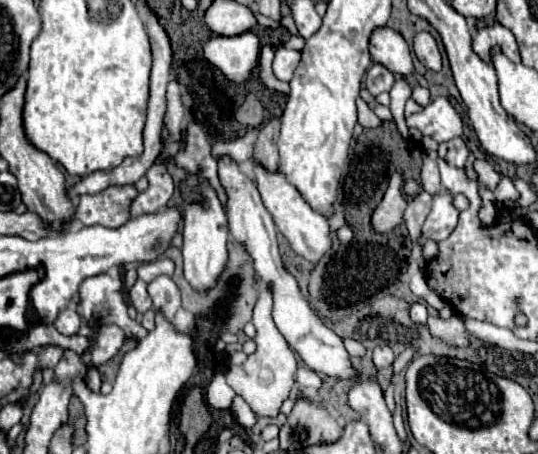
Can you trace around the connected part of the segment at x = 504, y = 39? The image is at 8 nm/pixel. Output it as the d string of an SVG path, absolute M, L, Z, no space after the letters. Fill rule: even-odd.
M492 24L492 26L482 26L476 30L474 38L472 38L472 50L484 60L484 62L490 62L492 60L492 54L490 50L498 46L502 50L502 54L512 60L514 64L520 62L520 54L518 54L518 44L514 40L514 34L500 26L500 24Z

